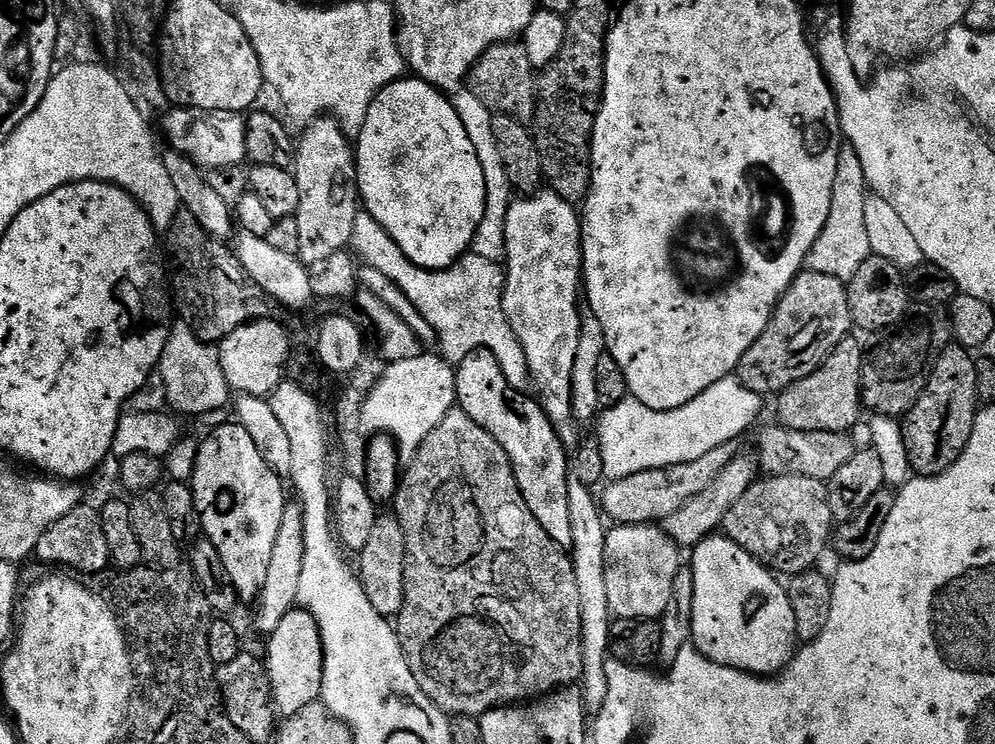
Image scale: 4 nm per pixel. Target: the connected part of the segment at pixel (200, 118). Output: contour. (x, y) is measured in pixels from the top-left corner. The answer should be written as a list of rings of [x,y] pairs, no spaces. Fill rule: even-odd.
[[[176,106],[163,117],[164,132],[171,147],[189,156],[201,169],[232,168],[245,163],[247,157],[247,126],[245,117],[238,112],[211,112],[201,108]]]

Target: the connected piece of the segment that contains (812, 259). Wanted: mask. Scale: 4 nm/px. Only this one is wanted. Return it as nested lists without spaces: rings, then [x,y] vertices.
[[[851,146],[841,147],[838,174],[834,178],[830,202],[830,218],[826,218],[826,226],[822,226],[822,234],[818,234],[806,261],[811,271],[830,274],[847,282],[854,278],[854,274],[858,274],[858,266],[862,266],[862,262],[866,262],[873,255],[869,235],[866,234],[865,207],[868,196],[858,154]]]

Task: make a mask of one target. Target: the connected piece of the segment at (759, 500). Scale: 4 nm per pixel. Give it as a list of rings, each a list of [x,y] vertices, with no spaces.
[[[765,475],[757,478],[726,514],[722,532],[773,573],[797,574],[815,569],[816,559],[824,552],[824,543],[829,543],[834,532],[834,517],[828,505],[828,484],[818,478],[804,476]]]

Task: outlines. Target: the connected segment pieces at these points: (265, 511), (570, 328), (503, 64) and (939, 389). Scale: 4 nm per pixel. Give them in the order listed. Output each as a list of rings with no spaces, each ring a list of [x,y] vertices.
[[[224,424],[214,429],[212,437],[200,445],[196,468],[190,481],[198,522],[204,527],[203,535],[217,547],[228,581],[236,587],[239,599],[244,602],[255,601],[263,590],[285,506],[281,477],[263,461],[255,442],[255,435],[249,429],[247,432],[240,424]]]
[[[542,190],[511,201],[507,218],[505,218],[503,310],[526,354],[529,377],[541,393],[538,393],[538,396],[544,412],[557,428],[565,447],[568,448],[574,447],[578,438],[571,426],[574,425],[572,376],[583,324],[582,311],[580,312],[578,308],[583,277],[580,222],[581,217],[577,209],[551,190]]]
[[[523,43],[495,44],[468,74],[467,83],[474,95],[485,103],[493,114],[515,120],[531,121],[536,114],[538,76],[534,71]]]
[[[961,346],[946,349],[938,358],[926,390],[908,411],[908,415],[903,417],[906,454],[916,476],[937,476],[950,470],[950,466],[954,466],[954,462],[958,462],[966,450],[966,442],[970,442],[978,411],[976,364],[972,361],[972,356],[969,349]]]

